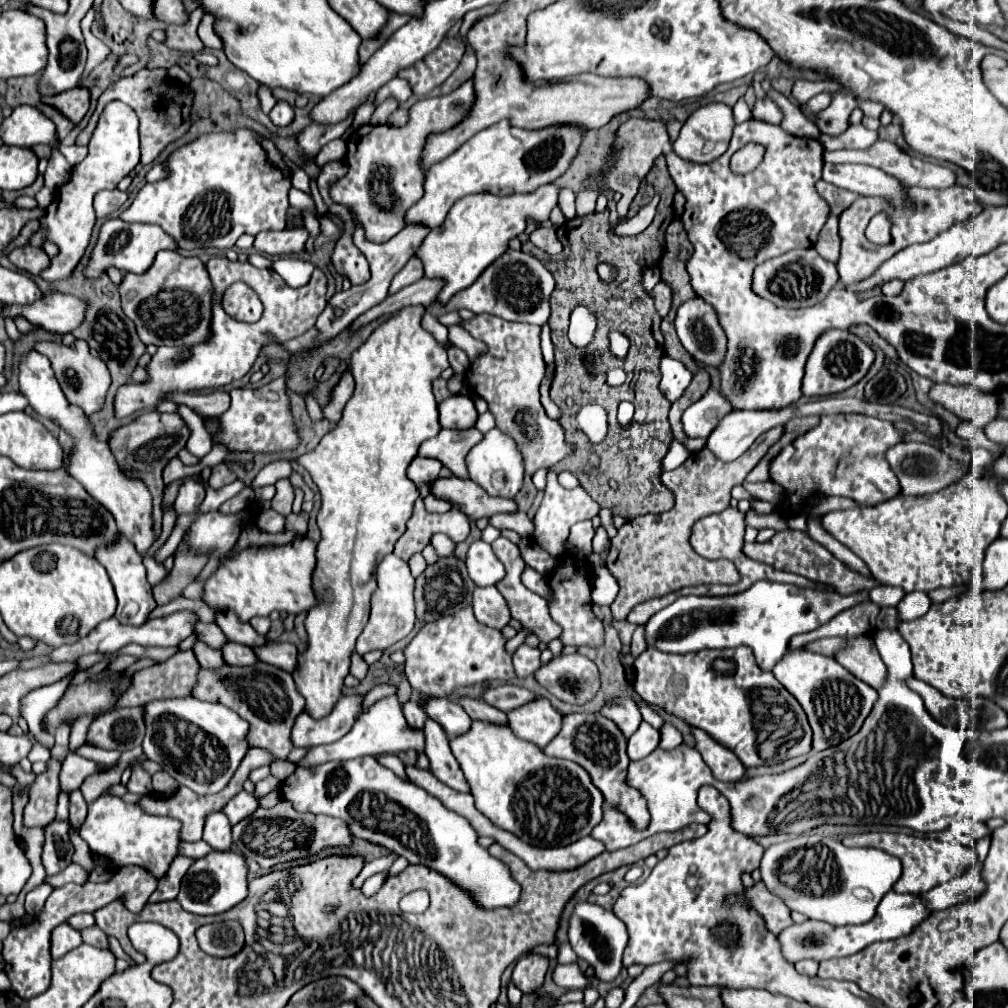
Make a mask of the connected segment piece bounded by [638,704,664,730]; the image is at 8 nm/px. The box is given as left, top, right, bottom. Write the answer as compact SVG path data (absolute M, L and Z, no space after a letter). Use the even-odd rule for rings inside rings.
M638 704L638 708L640 708L640 712L642 712L642 718L644 718L644 722L648 722L648 724L652 724L656 730L660 730L662 728L662 724L664 724L664 720L652 710L652 708L648 708L648 706L644 706L644 704Z

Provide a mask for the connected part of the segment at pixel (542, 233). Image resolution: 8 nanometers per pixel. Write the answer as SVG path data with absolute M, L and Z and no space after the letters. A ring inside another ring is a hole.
M554 227L540 228L529 236L529 240L534 246L538 246L540 250L544 250L550 256L556 256L556 254L560 254L563 250L563 246L556 232L557 229Z

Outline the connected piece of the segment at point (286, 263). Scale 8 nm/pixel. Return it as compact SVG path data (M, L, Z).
M278 258L272 268L280 274L280 278L292 286L292 288L300 288L304 284L308 284L314 264L306 262L306 260L298 260L298 258Z

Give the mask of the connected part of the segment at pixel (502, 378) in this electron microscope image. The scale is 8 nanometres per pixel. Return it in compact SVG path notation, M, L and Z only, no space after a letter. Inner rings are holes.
M478 314L464 322L464 328L476 338L486 342L488 352L472 362L466 372L468 386L488 402L488 410L496 418L496 428L508 434L524 458L526 476L540 468L550 468L574 452L566 442L562 426L548 418L540 404L540 382L544 378L544 358L540 347L541 327L524 322L506 322L492 314Z

